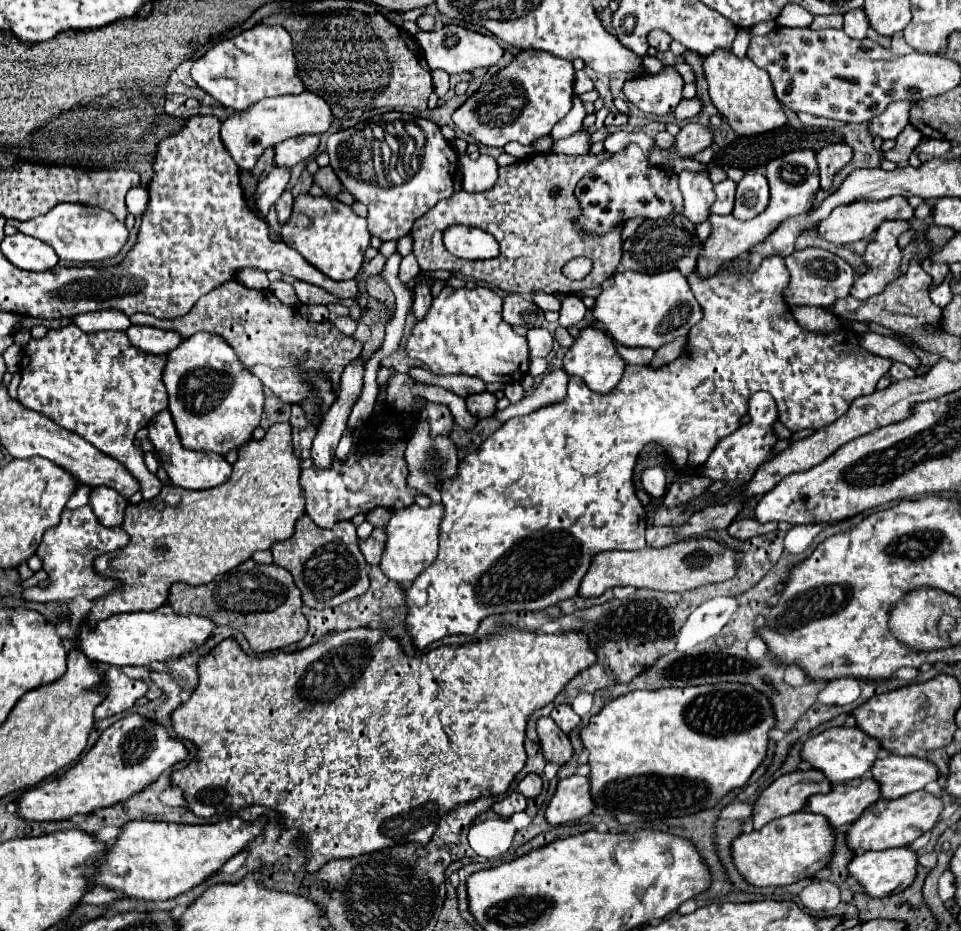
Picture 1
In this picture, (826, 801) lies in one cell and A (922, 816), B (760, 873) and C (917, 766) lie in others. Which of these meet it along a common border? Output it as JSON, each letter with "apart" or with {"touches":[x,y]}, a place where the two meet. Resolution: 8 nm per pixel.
{"A":{"touches":[866,809]},"B":{"touches":[821,815]},"C":{"touches":[877,783]}}

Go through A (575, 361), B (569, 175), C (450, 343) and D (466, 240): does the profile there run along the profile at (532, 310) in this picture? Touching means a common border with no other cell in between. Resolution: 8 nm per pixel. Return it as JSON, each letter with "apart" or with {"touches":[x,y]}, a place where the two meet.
{"A":"apart","B":{"touches":[519,293]},"C":{"touches":[502,315]},"D":"apart"}

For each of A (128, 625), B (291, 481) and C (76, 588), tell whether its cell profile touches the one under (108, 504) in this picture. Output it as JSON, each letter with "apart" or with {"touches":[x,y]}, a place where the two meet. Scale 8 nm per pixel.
{"A":"apart","B":{"touches":[124,515]},"C":{"touches":[98,521]}}

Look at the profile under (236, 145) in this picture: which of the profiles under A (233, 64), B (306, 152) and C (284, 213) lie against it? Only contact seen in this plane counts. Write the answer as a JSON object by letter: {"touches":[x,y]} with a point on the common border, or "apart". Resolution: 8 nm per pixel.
{"A":{"touches":[270,97]},"B":{"touches":[296,136]},"C":"apart"}

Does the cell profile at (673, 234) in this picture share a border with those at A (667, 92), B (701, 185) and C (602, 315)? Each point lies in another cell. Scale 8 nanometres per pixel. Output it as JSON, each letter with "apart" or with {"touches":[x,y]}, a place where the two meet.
{"A":"apart","B":{"touches":[688,219]},"C":{"touches":[653,273]}}

